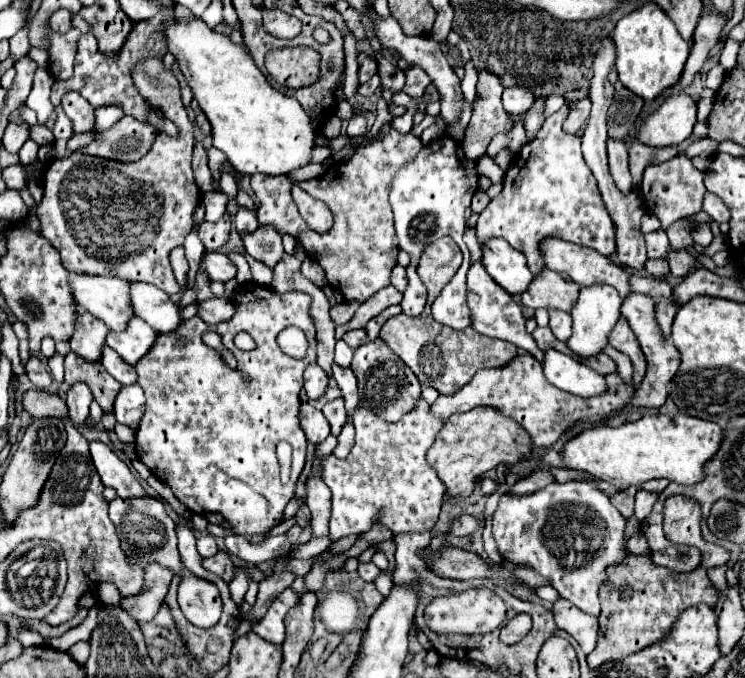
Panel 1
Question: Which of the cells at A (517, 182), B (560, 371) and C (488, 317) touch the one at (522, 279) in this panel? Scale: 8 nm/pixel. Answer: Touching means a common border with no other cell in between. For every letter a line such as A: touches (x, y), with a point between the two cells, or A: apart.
A: touches (512, 247)
B: apart
C: touches (493, 279)

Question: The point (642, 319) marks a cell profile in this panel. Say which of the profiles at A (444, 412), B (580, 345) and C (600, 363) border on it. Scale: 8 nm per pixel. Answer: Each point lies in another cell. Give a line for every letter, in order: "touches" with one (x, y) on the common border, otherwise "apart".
A: touches (630, 397)
B: touches (620, 307)
C: apart

